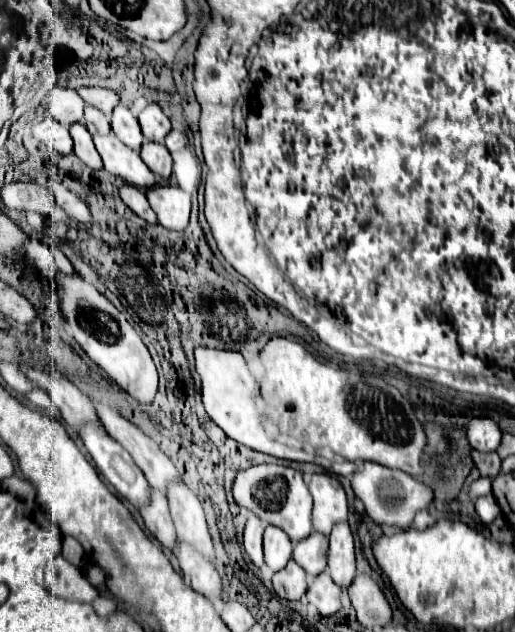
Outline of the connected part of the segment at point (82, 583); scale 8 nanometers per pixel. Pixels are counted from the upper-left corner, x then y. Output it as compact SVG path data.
M63 557L53 559L45 567L45 589L53 597L81 603L93 603L93 599L99 595L83 571L69 561L63 561Z

